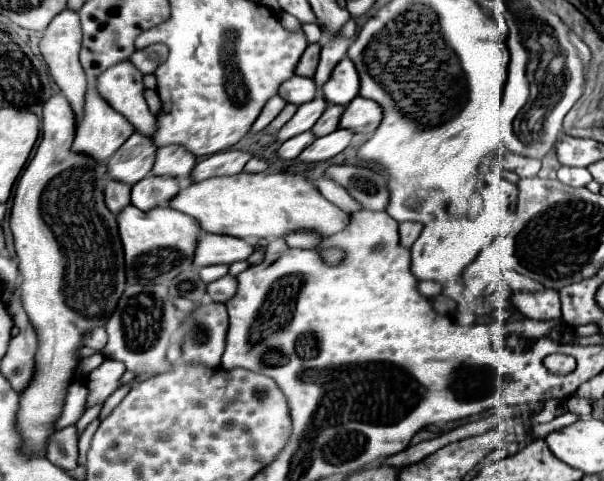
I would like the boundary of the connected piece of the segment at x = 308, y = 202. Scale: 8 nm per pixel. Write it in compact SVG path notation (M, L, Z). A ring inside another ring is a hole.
M237 173L213 177L183 187L167 207L193 217L207 233L221 233L239 239L275 239L297 229L313 229L323 237L339 233L349 223L349 215L329 203L311 181L291 173Z

